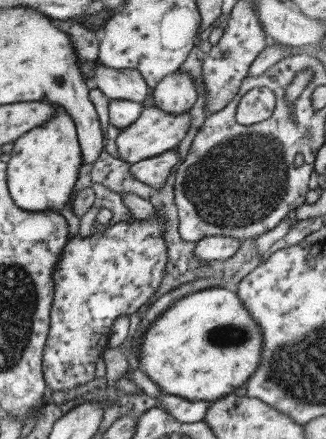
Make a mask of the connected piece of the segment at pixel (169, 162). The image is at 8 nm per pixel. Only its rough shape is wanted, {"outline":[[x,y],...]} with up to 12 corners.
{"outline":[[174,149],[135,164],[129,174],[158,190],[181,163]]}

